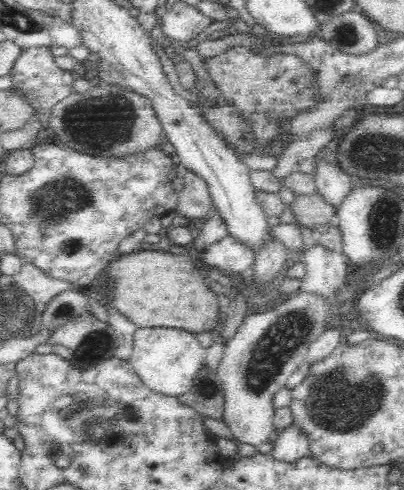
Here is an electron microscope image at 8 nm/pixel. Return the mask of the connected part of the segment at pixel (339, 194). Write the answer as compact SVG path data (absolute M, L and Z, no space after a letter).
M324 158L314 159L314 181L316 190L330 203L339 205L339 202L348 194L352 188L351 175L336 162L328 162Z

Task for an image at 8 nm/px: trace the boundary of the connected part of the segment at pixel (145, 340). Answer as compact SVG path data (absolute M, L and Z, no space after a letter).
M137 328L128 358L136 374L154 392L178 397L193 386L193 376L205 358L205 349L194 334L178 328Z

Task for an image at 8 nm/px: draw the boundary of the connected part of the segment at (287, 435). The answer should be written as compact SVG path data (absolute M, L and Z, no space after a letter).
M294 423L285 426L279 431L274 442L272 455L278 460L295 461L306 456L309 451L309 440L306 433Z

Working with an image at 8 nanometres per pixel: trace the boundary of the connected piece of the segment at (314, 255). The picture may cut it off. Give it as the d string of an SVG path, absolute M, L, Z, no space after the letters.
M317 239L304 249L299 260L305 266L301 288L327 295L343 279L348 260L342 250L328 247Z

